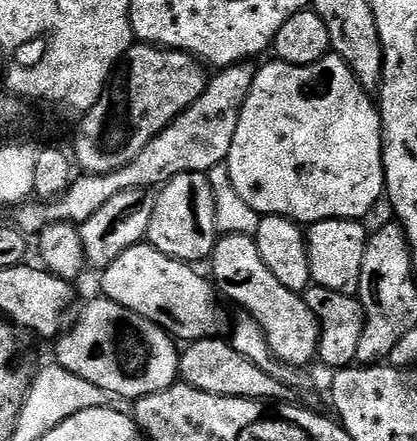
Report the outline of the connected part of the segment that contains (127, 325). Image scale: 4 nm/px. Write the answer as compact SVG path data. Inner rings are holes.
M96 298L78 313L77 324L56 340L56 366L130 401L159 393L178 382L179 347L173 336L115 301Z

